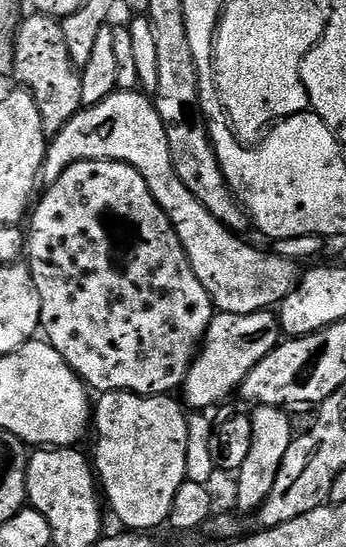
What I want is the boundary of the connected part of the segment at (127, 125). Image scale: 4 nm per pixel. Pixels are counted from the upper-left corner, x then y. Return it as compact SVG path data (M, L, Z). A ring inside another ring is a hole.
M116 89L109 97L105 97L105 101L92 107L84 107L82 111L76 113L73 121L69 121L69 125L65 125L61 133L50 136L41 172L42 182L47 185L56 183L61 173L69 169L69 165L80 163L83 159L116 159L119 163L129 164L133 169L137 169L137 173L141 173L141 177L145 177L145 185L149 185L149 193L153 193L153 201L161 205L165 217L169 217L197 281L205 285L205 293L209 293L212 304L220 312L244 315L266 311L281 303L284 296L293 289L294 283L291 282L295 279L297 269L294 262L270 250L258 251L253 244L246 243L236 232L221 225L221 221L217 221L217 217L213 217L209 209L205 209L205 205L201 205L201 201L197 201L197 197L189 193L185 181L181 181L181 177L177 177L177 169L173 169L173 157L169 153L169 137L165 137L165 125L161 125L161 117L154 102L143 91Z

